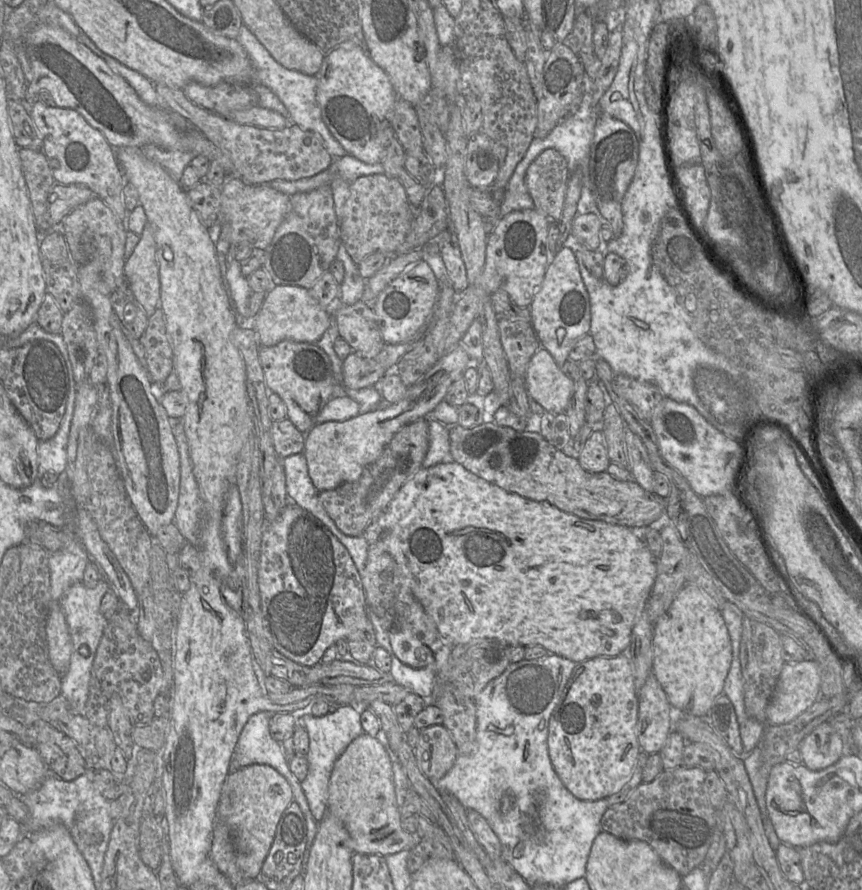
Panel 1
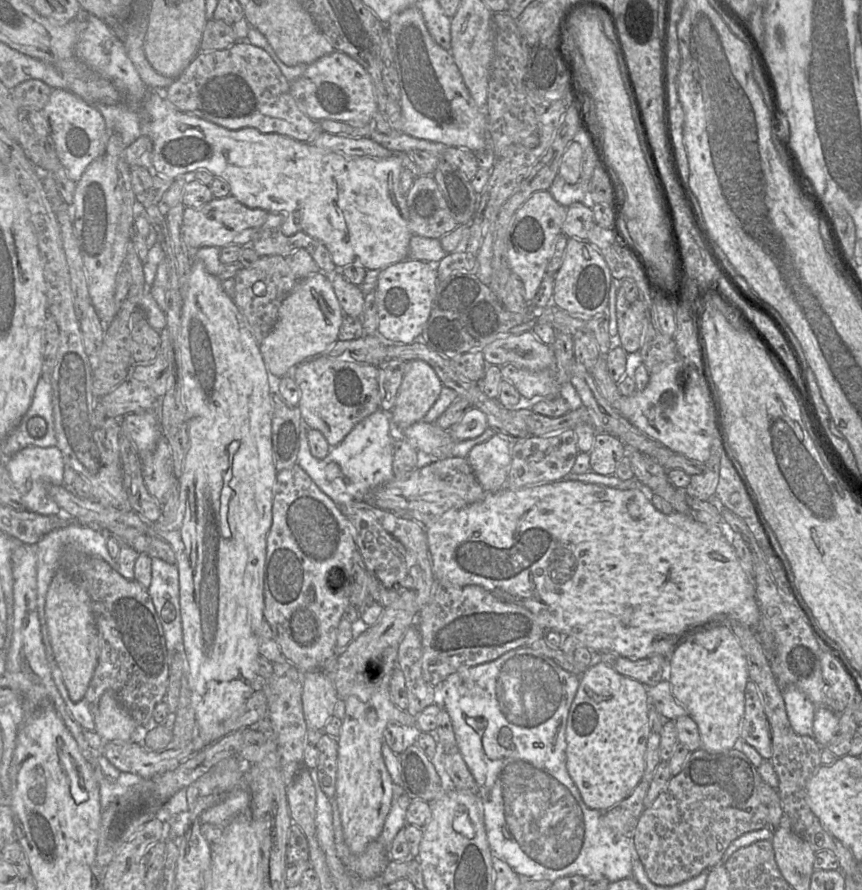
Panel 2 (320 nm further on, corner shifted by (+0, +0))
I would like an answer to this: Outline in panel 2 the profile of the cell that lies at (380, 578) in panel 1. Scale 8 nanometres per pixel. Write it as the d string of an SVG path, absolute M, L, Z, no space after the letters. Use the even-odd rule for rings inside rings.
M350 501L340 508L350 522L366 570L378 582L383 607L419 614L435 581L426 527L364 501Z

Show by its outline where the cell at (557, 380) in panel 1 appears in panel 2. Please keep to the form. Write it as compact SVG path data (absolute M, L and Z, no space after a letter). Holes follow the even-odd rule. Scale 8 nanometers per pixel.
M532 331L501 337L482 349L487 365L513 364L531 371L554 368L553 348L540 341Z

